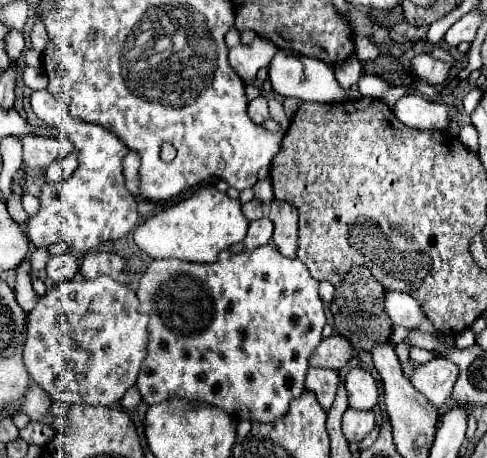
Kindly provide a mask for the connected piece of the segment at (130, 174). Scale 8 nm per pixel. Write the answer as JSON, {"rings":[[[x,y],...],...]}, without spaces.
{"rings":[[[127,151],[125,159],[123,159],[123,169],[125,169],[125,183],[127,183],[129,191],[133,195],[137,195],[137,185],[139,185],[139,177],[137,177],[139,155],[135,151]]]}

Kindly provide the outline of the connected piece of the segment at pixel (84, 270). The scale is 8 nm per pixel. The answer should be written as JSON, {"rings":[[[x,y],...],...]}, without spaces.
{"rings":[[[91,251],[83,257],[79,273],[85,279],[97,279],[99,275],[109,275],[119,283],[127,283],[127,265],[125,259],[115,253],[99,253]]]}

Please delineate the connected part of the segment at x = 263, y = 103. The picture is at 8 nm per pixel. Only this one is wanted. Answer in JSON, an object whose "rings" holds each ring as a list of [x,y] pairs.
{"rings":[[[259,95],[257,99],[253,99],[249,103],[249,117],[261,125],[265,119],[269,119],[269,107],[267,107],[267,99],[263,95]]]}

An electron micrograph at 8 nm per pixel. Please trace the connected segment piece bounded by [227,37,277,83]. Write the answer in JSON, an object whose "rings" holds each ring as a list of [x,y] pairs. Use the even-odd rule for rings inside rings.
{"rings":[[[255,37],[253,43],[249,45],[235,45],[229,49],[229,65],[237,71],[237,75],[245,81],[251,83],[255,79],[255,73],[261,67],[267,67],[273,59],[273,55],[277,53],[277,47],[273,43],[269,43],[269,39],[265,37]]]}

